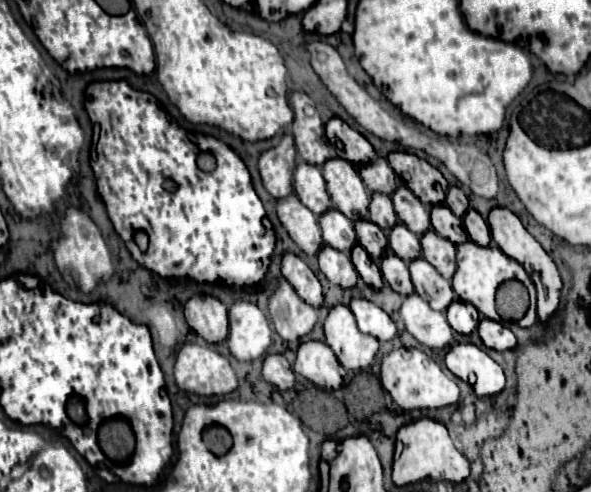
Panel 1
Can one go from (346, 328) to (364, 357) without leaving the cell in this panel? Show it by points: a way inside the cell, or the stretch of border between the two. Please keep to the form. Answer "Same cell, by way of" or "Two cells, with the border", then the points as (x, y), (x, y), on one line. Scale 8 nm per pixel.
Same cell, by way of (356, 341)

